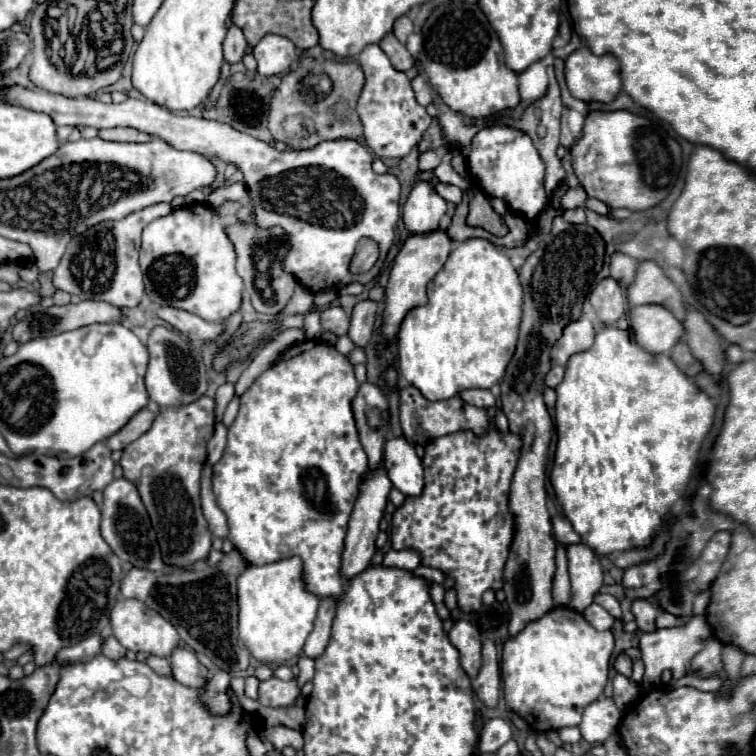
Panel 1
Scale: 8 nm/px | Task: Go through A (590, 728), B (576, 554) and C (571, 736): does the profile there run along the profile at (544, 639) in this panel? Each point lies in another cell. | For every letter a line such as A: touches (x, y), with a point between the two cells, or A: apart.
A: touches (586, 707)
B: touches (575, 609)
C: touches (567, 726)

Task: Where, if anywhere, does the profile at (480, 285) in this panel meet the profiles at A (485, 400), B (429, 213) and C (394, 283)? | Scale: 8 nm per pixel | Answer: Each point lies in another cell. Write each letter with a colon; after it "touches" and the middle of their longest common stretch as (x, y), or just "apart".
A: touches (473, 388)
B: apart
C: touches (426, 294)

